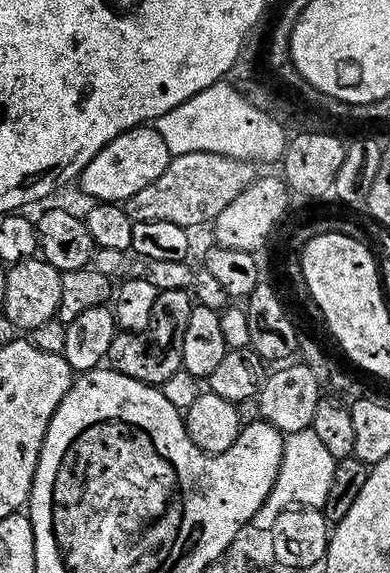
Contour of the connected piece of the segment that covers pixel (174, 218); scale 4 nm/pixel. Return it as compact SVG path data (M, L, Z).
M191 153L189 156L174 158L169 168L163 173L163 177L159 177L155 185L143 189L143 193L127 200L123 205L123 210L125 216L132 219L134 223L167 221L186 229L192 229L192 227L201 227L204 223L212 224L235 201L237 191L241 191L241 183L237 183L237 160L232 160L231 157L216 156L215 153Z

